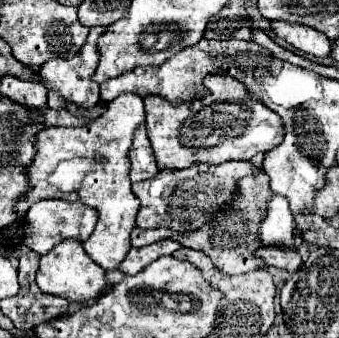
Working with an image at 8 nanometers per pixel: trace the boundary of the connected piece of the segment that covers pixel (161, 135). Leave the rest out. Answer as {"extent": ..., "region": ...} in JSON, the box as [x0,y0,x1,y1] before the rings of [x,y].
{"extent":[145,76,283,170],"region":[[[205,76],[209,94],[189,104],[173,106],[161,96],[145,98],[147,134],[153,142],[153,154],[159,170],[185,168],[195,162],[221,164],[227,160],[251,160],[257,152],[269,152],[283,140],[281,118],[253,100],[241,82],[231,76]]]}

